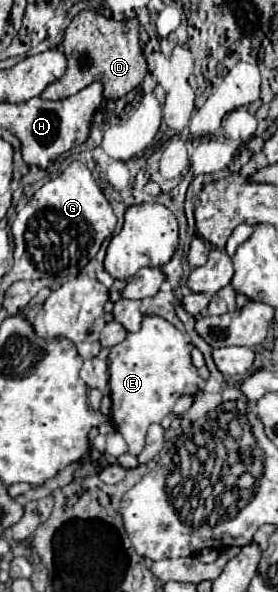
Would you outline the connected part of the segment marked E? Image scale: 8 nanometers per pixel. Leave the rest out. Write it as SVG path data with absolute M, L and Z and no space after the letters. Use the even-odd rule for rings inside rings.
M146 315L140 331L128 333L122 343L112 347L108 369L112 397L110 417L126 439L128 453L132 455L140 455L150 423L160 423L182 395L204 389L204 379L192 365L186 335L158 315Z

